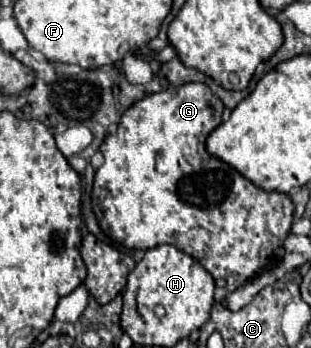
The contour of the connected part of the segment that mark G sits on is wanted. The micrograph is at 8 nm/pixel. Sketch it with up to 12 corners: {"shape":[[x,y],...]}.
{"shape":[[202,82],[148,94],[100,146],[126,248],[174,244],[238,290],[284,256],[288,194],[206,150]]}

